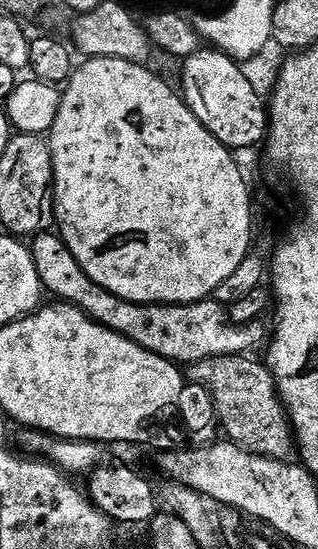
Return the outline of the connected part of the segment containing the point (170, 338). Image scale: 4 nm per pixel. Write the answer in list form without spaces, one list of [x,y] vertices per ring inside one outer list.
[[[55,232],[39,234],[33,241],[36,242],[31,242],[30,248],[40,282],[51,296],[52,293],[56,296],[53,298],[77,306],[99,325],[112,329],[167,361],[181,366],[192,365],[195,361],[204,363],[209,357],[238,357],[265,344],[263,324],[235,325],[229,310],[215,299],[195,301],[189,305],[139,305],[94,284],[66,247],[63,237]]]

